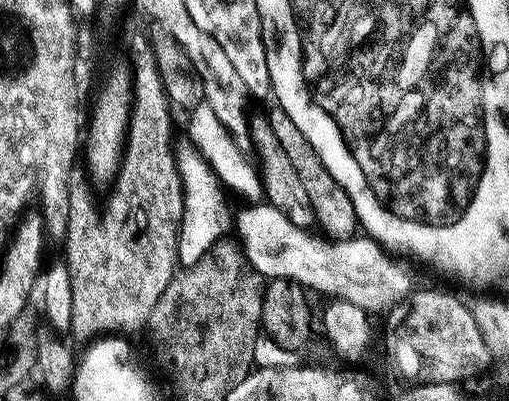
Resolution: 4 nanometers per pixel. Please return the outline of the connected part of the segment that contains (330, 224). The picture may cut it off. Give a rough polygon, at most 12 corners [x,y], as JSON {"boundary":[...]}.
{"boundary":[[278,108],[271,127],[332,242],[356,237],[349,192]]}

